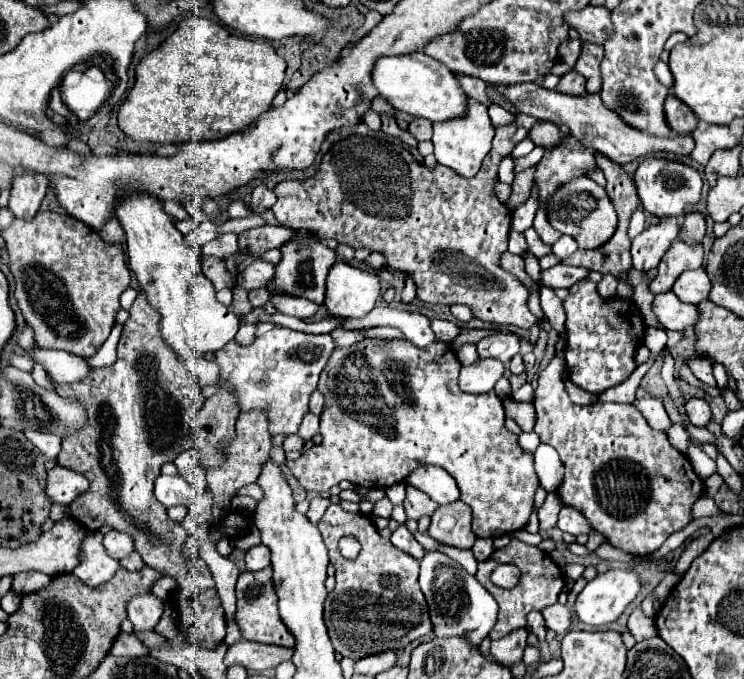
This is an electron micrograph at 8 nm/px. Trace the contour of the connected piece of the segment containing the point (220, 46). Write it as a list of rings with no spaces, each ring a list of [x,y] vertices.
[[[187,14],[178,30],[156,52],[146,54],[138,62],[136,82],[118,110],[118,126],[134,140],[158,144],[220,140],[234,132],[244,132],[260,114],[270,110],[274,96],[282,88],[284,70],[286,62],[274,52],[272,44],[234,36],[218,22]]]

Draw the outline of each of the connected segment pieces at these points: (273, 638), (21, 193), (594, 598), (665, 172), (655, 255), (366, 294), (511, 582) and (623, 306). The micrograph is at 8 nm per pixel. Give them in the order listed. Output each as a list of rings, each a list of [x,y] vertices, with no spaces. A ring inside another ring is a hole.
[[[270,568],[258,570],[258,572],[242,572],[236,584],[236,624],[242,632],[242,638],[250,642],[262,642],[262,644],[276,644],[284,648],[294,646],[294,636],[290,636],[288,628],[282,624],[278,616],[278,596],[272,588],[272,576]]]
[[[26,172],[18,176],[18,180],[14,180],[12,184],[8,210],[14,214],[14,218],[32,220],[40,210],[46,190],[48,190],[46,176],[38,176],[34,172]]]
[[[608,570],[590,580],[576,596],[574,614],[588,626],[614,622],[640,590],[638,576],[632,570]]]
[[[646,158],[640,162],[636,174],[634,174],[636,186],[638,186],[638,196],[646,212],[658,216],[658,218],[670,218],[670,216],[682,216],[686,210],[700,200],[700,190],[702,190],[702,178],[700,174],[684,164],[662,160],[662,158]]]
[[[660,220],[660,224],[648,226],[632,240],[632,260],[634,268],[640,272],[648,272],[658,266],[658,260],[664,256],[666,248],[672,244],[674,236],[678,236],[678,220]]]
[[[336,262],[328,274],[324,306],[338,318],[362,318],[380,298],[380,280],[376,274],[356,270],[346,262]]]
[[[506,565],[504,569],[495,569],[492,572],[492,582],[500,588],[514,588],[520,580],[520,570],[514,565]]]
[[[590,280],[572,284],[568,292],[564,310],[568,316],[566,362],[570,380],[586,392],[602,394],[604,390],[622,384],[634,372],[634,354],[644,338],[644,322],[632,300],[612,298],[604,302],[596,292],[596,284]]]

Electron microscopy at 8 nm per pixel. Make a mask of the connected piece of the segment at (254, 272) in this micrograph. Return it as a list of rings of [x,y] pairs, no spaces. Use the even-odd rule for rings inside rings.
[[[256,258],[246,270],[242,270],[238,274],[238,286],[246,288],[246,290],[252,290],[252,288],[264,288],[272,276],[274,276],[274,264],[266,262],[266,260],[260,260]]]

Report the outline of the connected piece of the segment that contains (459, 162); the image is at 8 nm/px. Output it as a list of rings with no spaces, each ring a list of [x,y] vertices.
[[[468,98],[468,100],[470,100],[470,112],[462,120],[434,124],[434,136],[432,136],[436,162],[442,166],[448,166],[462,178],[472,178],[480,170],[480,164],[482,164],[484,156],[490,152],[492,138],[494,138],[494,128],[490,124],[488,108],[472,98]]]

